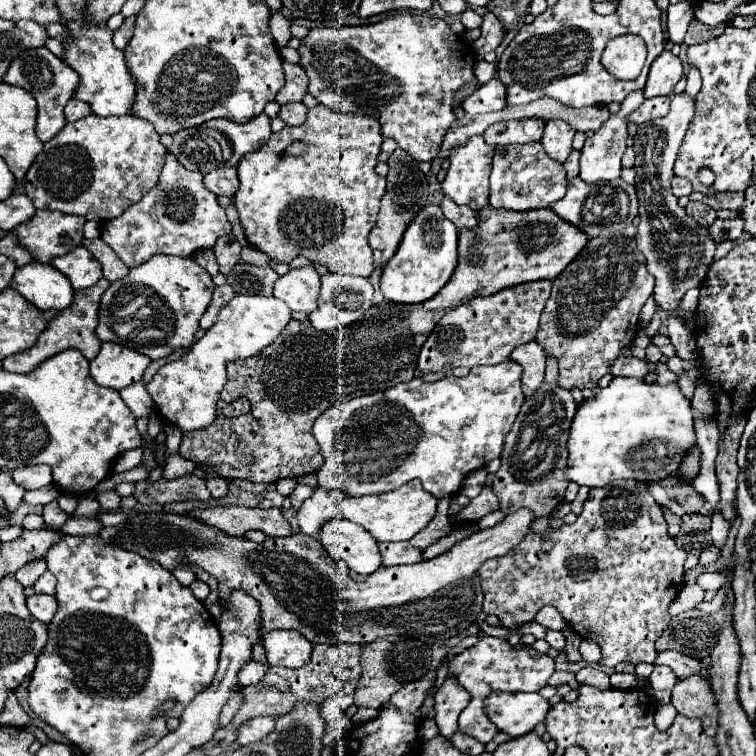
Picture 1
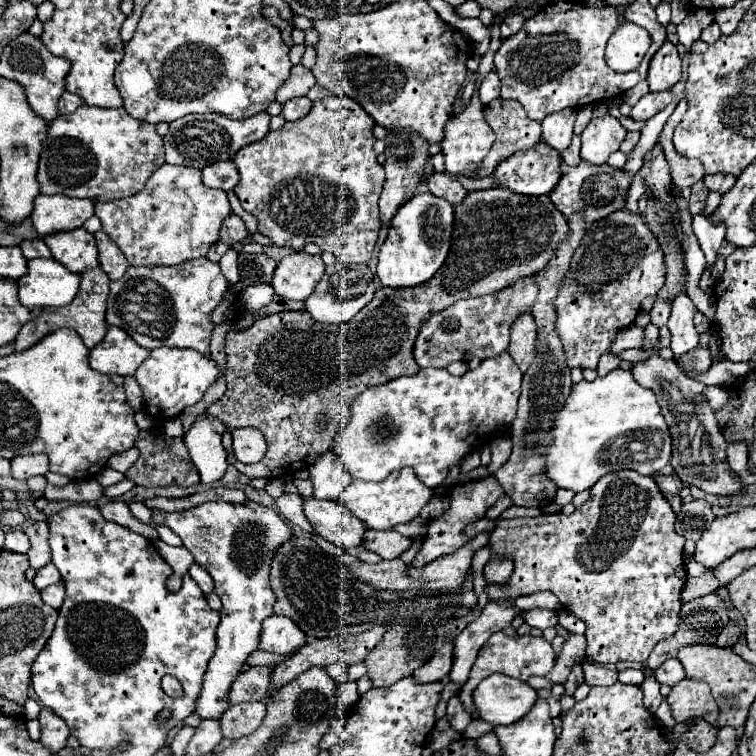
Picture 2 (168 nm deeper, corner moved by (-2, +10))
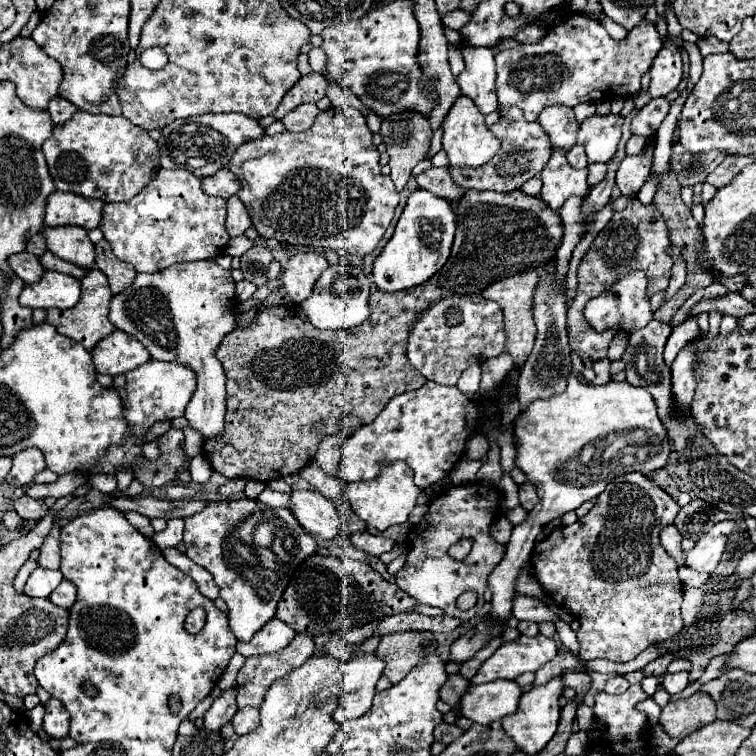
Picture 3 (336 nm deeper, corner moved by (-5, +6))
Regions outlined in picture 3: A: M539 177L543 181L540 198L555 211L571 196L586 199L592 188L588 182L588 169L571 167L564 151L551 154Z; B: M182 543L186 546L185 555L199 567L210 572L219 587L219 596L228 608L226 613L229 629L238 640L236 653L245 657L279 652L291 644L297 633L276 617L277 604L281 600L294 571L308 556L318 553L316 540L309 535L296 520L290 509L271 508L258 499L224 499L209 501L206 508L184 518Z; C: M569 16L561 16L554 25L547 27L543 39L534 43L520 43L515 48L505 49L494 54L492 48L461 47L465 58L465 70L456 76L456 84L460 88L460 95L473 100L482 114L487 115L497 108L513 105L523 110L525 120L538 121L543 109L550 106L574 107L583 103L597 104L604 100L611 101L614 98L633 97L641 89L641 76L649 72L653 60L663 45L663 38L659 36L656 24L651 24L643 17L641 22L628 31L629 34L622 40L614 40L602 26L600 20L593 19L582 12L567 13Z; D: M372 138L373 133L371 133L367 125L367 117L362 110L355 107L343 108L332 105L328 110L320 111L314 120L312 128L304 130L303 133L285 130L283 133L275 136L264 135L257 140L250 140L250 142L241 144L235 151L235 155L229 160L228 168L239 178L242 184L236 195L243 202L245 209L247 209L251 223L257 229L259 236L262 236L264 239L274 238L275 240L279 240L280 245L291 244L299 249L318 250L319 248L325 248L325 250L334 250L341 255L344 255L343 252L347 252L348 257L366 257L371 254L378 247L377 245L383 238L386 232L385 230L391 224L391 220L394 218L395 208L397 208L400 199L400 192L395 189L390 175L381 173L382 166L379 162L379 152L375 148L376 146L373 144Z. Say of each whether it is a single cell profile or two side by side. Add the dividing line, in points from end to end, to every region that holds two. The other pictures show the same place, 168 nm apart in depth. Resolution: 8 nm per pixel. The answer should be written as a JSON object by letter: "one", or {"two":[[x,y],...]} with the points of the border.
{"A":"one","B":{"two":[[275,617],[269,619],[249,639],[238,642]]},"C":{"two":[[494,54],[495,92],[499,107]]},"D":"one"}

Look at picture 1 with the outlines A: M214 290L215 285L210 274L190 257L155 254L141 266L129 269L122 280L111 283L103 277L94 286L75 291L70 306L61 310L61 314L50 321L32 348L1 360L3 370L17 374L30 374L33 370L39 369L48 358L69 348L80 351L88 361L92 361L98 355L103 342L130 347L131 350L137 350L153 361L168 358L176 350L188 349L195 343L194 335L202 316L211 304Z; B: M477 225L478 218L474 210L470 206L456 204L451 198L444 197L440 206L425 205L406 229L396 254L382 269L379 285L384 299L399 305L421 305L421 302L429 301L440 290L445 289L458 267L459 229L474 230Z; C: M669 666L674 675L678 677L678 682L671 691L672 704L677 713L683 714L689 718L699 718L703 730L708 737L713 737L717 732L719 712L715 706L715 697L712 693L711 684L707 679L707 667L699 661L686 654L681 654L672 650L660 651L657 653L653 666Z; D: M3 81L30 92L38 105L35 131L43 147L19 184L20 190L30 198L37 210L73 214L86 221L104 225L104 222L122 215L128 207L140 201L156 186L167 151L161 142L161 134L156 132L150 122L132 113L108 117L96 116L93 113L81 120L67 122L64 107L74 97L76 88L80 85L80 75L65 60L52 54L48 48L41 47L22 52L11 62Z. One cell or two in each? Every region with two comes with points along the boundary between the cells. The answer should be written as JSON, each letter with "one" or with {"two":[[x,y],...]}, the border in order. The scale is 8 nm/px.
{"A":{"two":[[110,282],[101,294],[97,311],[97,323],[93,329],[95,335],[102,342]]},"B":{"two":[[440,206],[441,211],[459,228]]},"C":{"two":[[706,677],[700,673],[694,673],[683,679],[678,679]]},"D":{"two":[[67,122],[56,135],[43,143]]}}

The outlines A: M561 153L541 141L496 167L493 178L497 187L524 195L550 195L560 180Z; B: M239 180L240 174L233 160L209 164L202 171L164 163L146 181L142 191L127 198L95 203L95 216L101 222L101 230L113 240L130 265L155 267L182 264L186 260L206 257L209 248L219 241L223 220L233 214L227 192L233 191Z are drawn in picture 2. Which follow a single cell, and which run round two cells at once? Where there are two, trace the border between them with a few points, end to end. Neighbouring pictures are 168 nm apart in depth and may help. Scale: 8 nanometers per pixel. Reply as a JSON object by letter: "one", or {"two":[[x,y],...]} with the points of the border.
{"A":"one","B":{"two":[[201,171],[200,179],[207,187],[217,188],[226,192]]}}

